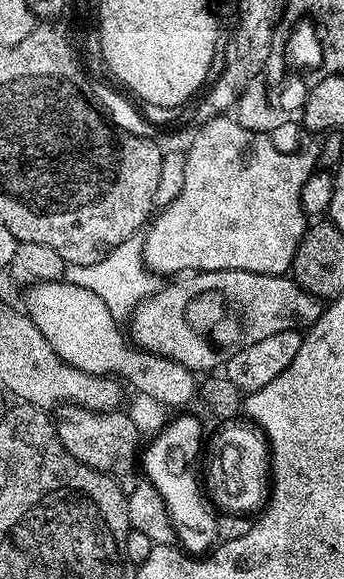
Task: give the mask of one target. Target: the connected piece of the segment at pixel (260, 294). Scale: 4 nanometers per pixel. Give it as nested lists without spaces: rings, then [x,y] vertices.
[[[205,270],[170,282],[173,283],[162,285],[136,307],[129,318],[131,334],[140,349],[173,359],[195,374],[224,367],[235,353],[277,331],[313,325],[325,307],[285,274]]]

